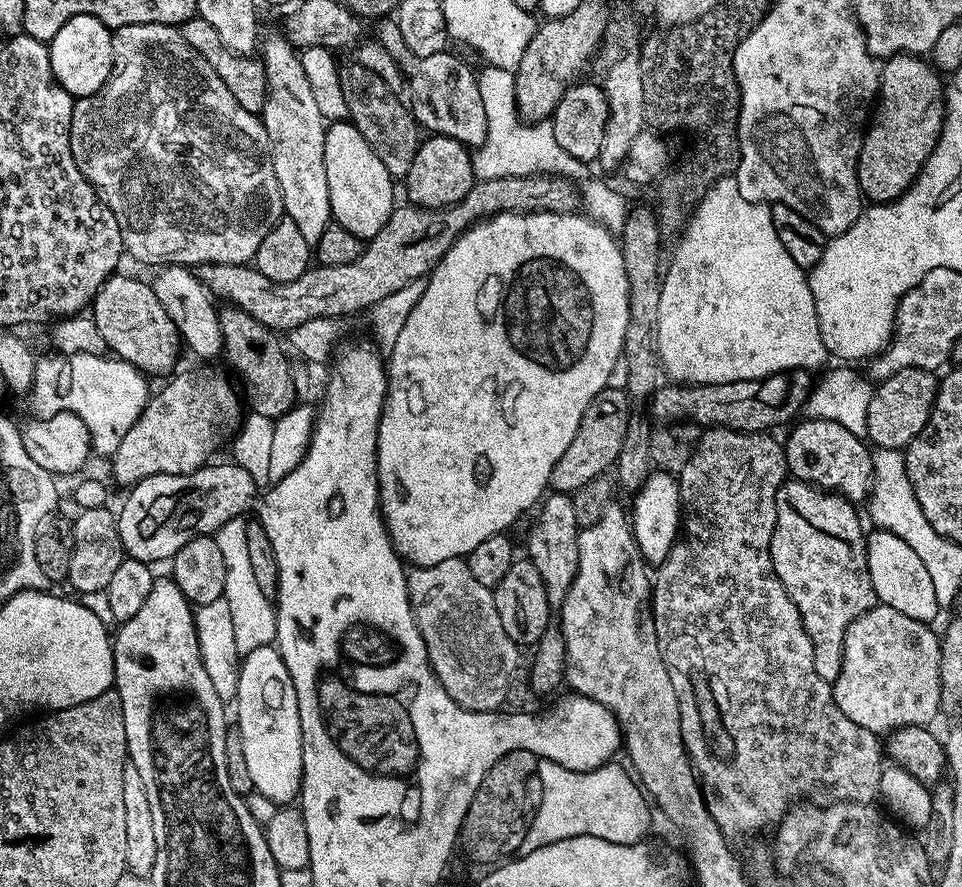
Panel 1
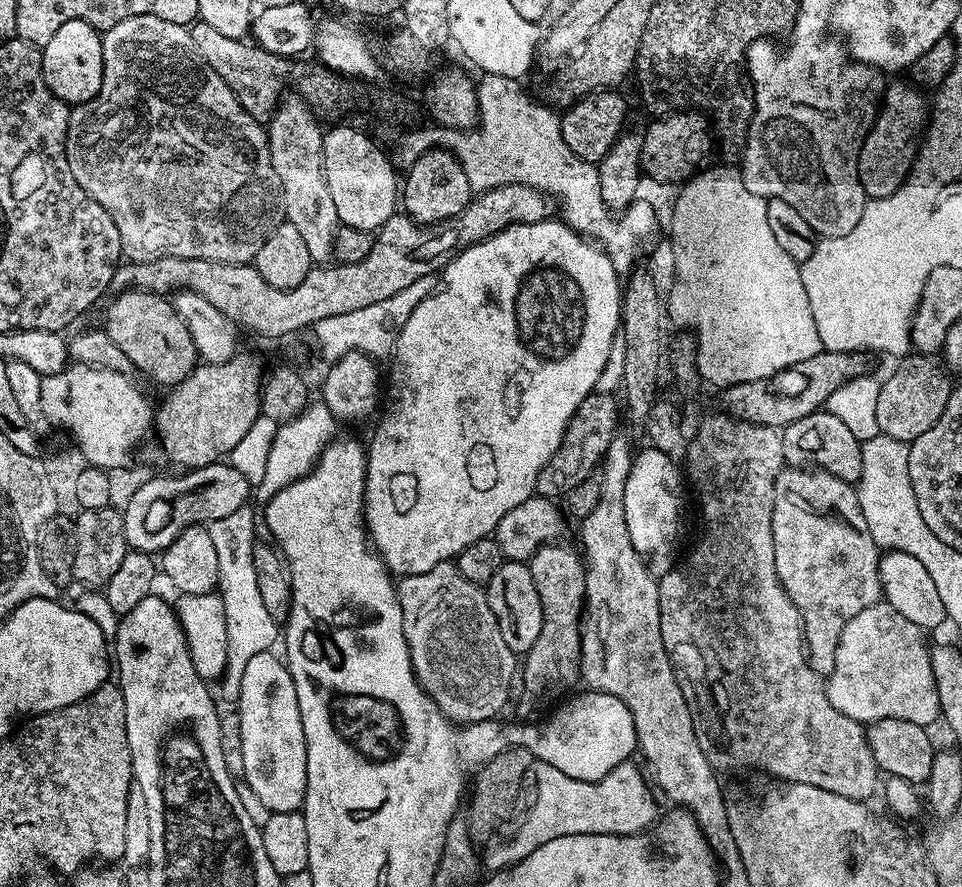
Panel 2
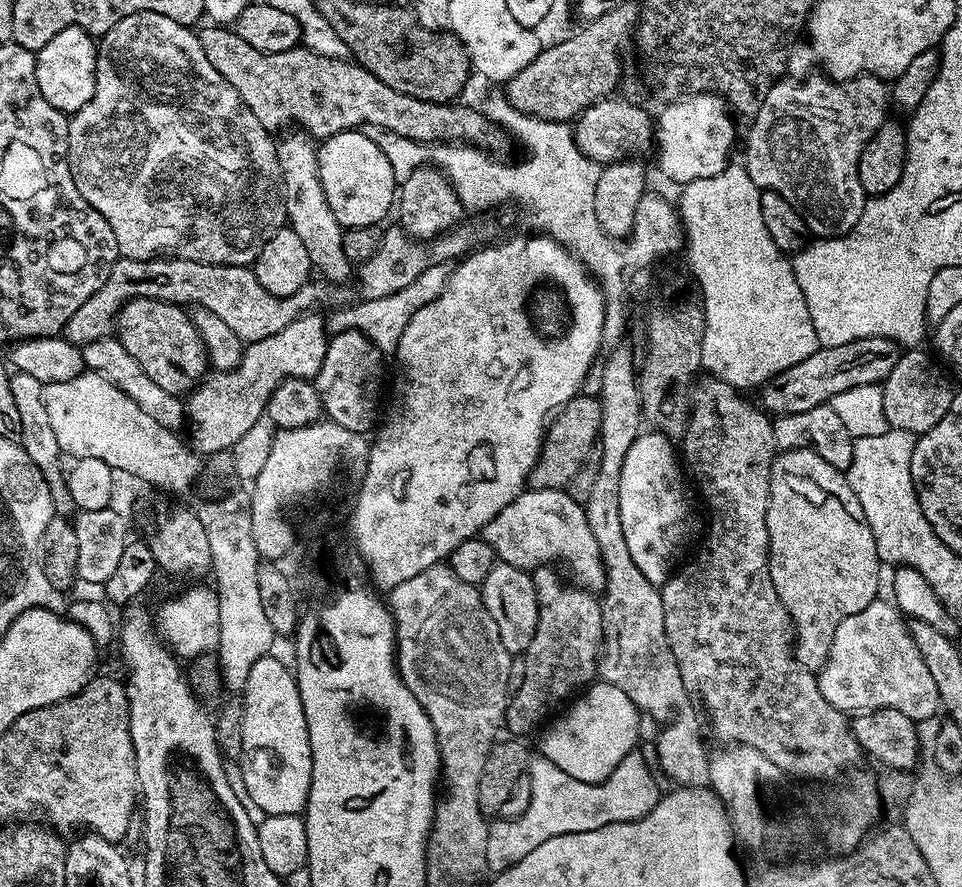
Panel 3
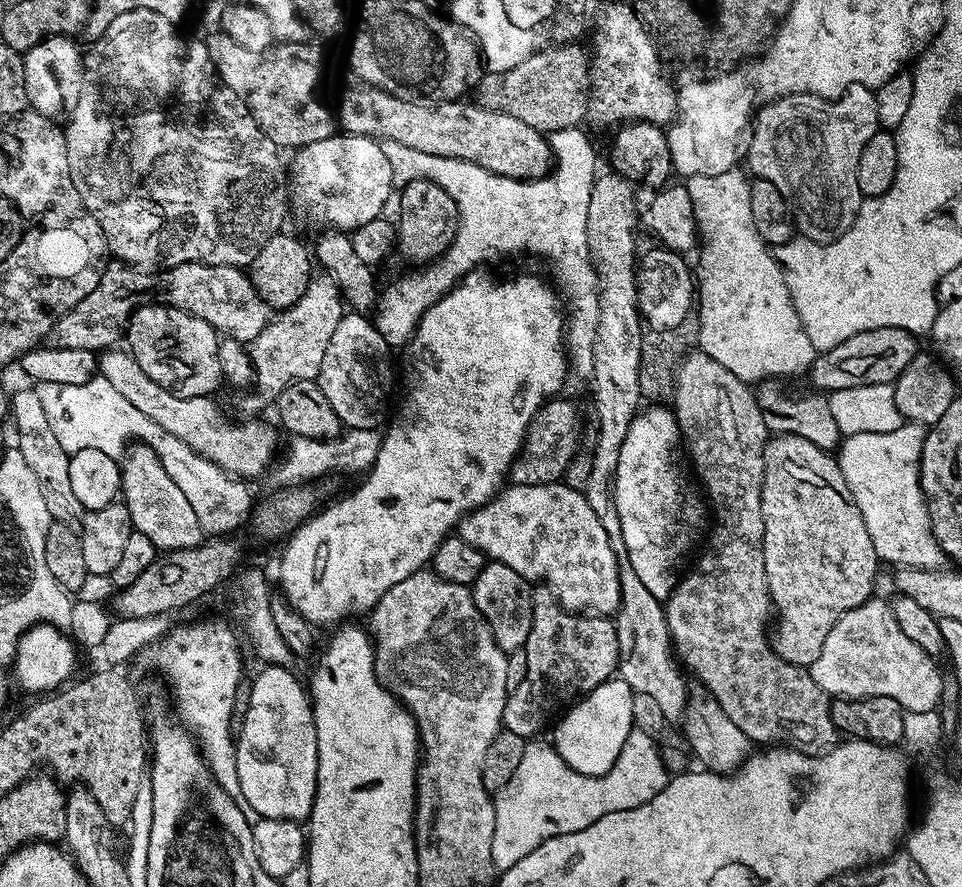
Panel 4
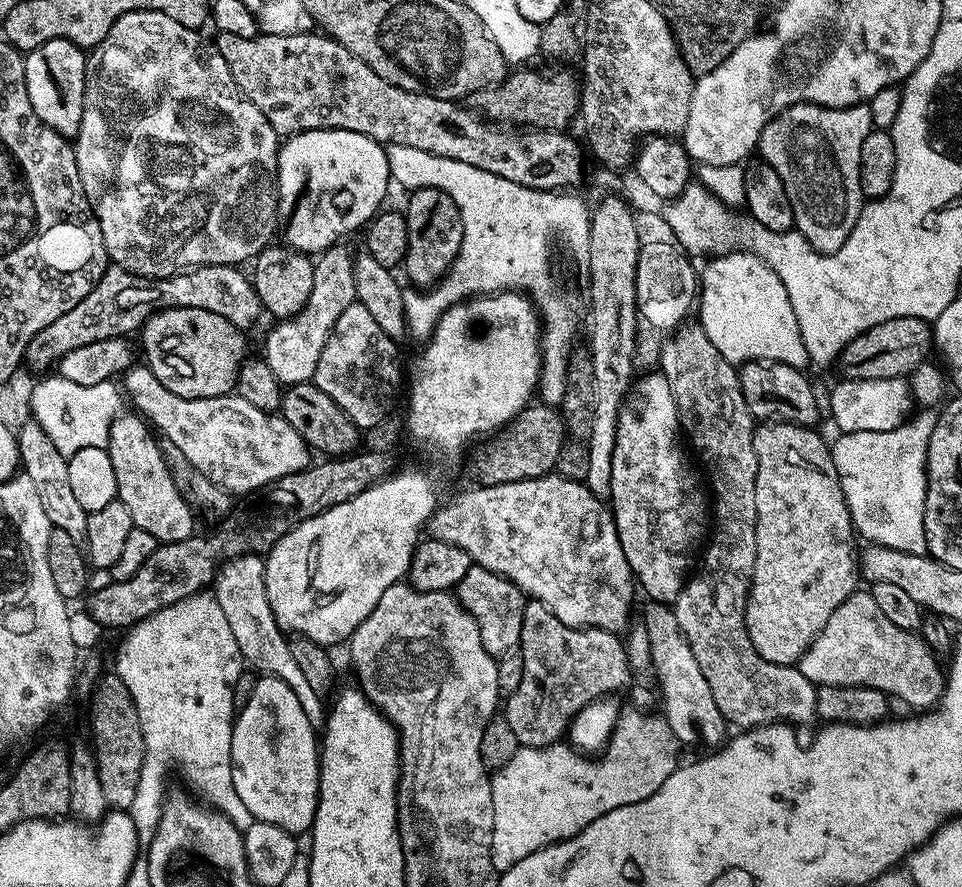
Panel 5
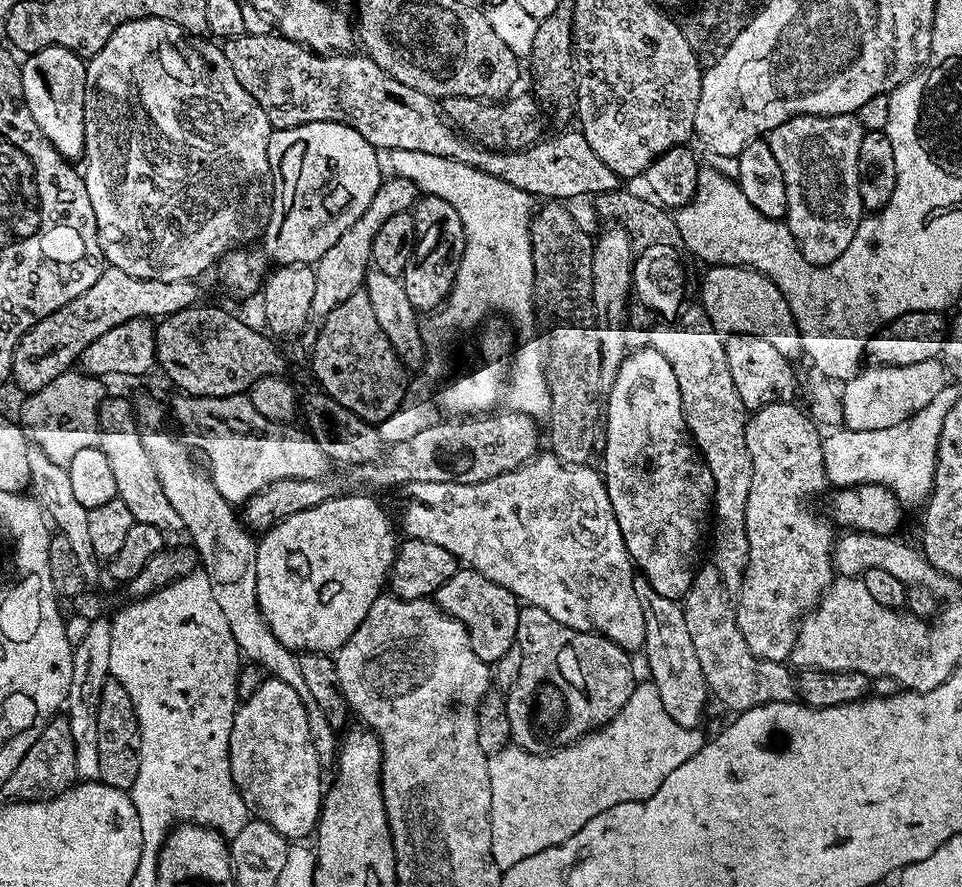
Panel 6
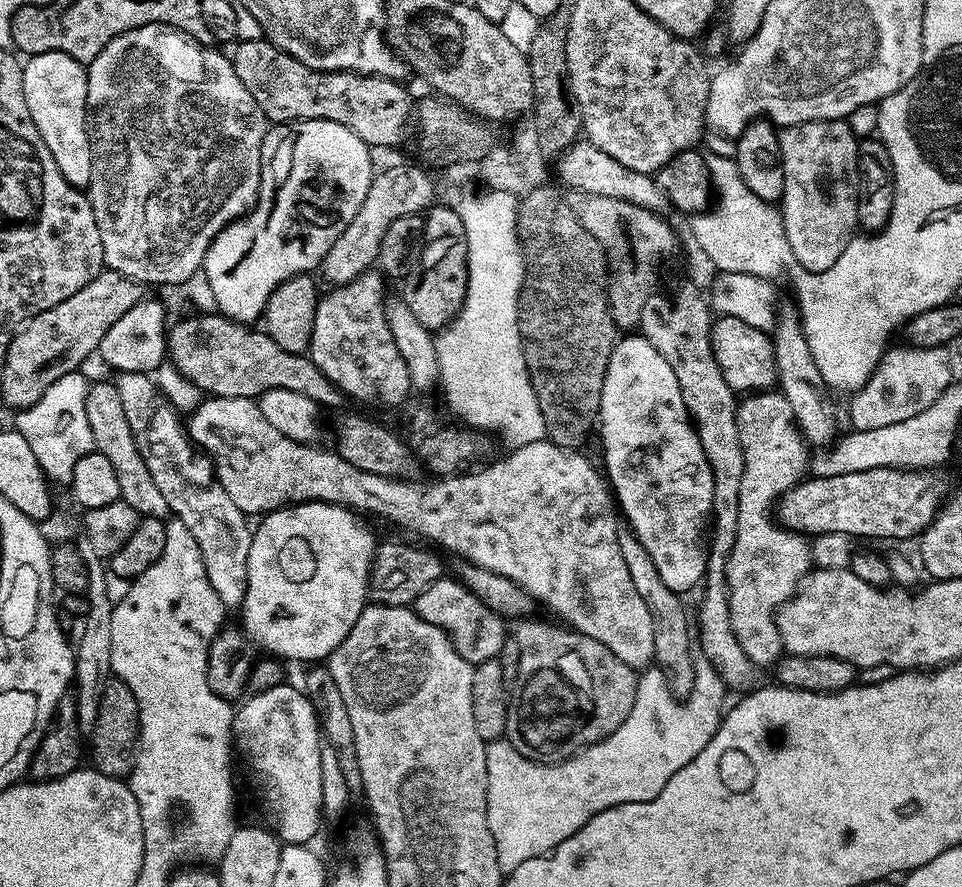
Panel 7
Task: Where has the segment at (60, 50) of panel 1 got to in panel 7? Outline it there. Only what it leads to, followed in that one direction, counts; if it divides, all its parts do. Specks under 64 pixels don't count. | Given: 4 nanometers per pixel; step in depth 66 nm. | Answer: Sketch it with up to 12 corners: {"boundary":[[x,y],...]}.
{"boundary":[[27,57],[26,106],[62,178],[87,189],[85,65]]}

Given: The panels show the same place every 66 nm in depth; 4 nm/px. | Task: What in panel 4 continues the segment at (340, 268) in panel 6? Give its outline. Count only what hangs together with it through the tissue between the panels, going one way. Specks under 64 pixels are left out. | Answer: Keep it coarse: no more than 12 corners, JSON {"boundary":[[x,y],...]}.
{"boundary":[[313,275],[251,341],[245,413],[315,380],[345,315],[336,277]]}

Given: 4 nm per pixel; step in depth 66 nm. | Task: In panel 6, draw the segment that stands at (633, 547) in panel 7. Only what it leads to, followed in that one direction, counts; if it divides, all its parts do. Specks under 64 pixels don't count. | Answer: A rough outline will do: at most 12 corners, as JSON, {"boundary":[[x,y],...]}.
{"boundary":[[642,575],[642,656],[678,726],[699,729],[710,693],[681,601]]}

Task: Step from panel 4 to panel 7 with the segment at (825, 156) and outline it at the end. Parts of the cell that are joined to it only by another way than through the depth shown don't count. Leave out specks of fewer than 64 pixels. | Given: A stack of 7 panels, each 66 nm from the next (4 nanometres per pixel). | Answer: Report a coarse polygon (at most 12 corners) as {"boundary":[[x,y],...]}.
{"boundary":[[779,129],[786,242],[830,270],[858,232],[858,138]]}

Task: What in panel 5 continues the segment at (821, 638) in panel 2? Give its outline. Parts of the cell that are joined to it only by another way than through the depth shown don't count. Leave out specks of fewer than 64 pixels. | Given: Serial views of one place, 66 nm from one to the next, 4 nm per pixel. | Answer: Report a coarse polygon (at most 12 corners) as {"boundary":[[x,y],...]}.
{"boundary":[[756,424],[745,622],[799,665],[858,584],[829,441]]}

